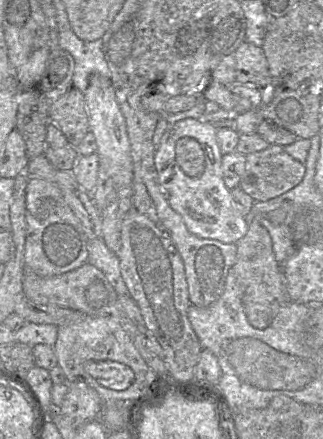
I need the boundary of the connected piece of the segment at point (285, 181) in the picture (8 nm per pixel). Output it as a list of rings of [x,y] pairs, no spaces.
[[[274,144],[246,155],[239,186],[255,201],[269,201],[298,186],[305,173],[305,164]]]

